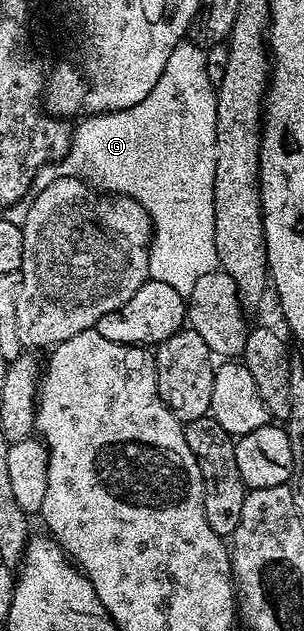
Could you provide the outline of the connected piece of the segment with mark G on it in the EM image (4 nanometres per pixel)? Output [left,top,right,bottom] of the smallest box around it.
[74,41,217,296]

